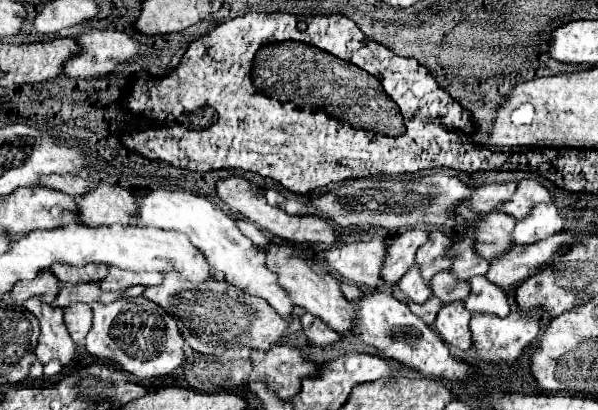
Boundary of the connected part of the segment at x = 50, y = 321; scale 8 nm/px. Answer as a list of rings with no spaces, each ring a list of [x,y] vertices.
[[[27,299],[23,305],[39,319],[41,325],[39,343],[35,349],[37,359],[43,365],[49,363],[49,359],[59,359],[63,365],[69,365],[75,355],[75,343],[63,323],[63,309],[51,307],[41,299]]]

